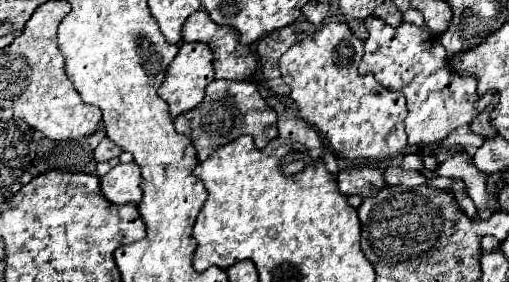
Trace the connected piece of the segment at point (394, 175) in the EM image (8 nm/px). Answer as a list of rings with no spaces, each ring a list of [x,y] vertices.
[[[387,168],[385,178],[387,184],[401,184],[401,186],[421,186],[429,182],[421,172],[411,172],[403,168]]]

